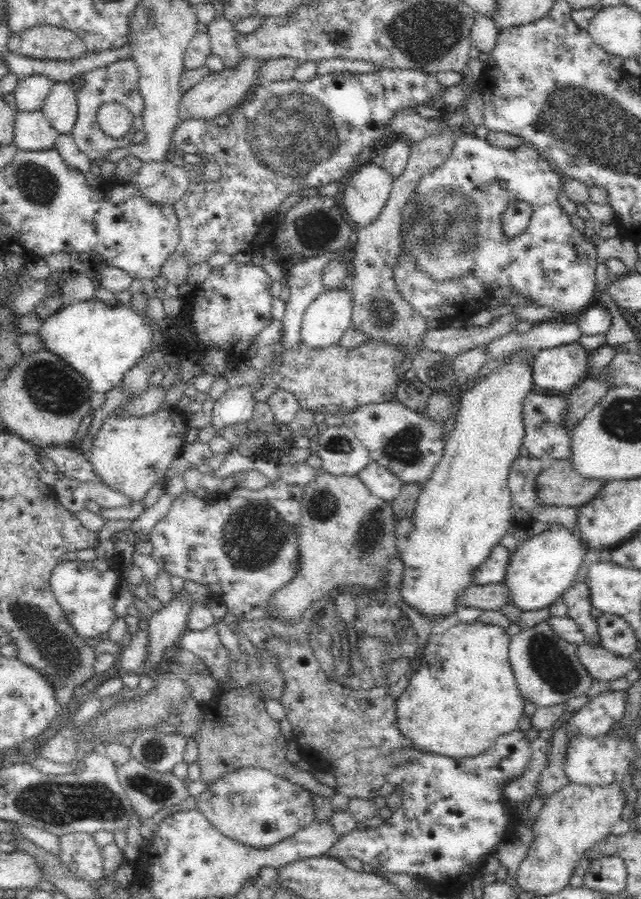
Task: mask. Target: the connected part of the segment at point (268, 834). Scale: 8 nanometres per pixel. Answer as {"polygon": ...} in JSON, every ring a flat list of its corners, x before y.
{"polygon":[[240,768,207,783,206,790,196,796,196,801,200,813,216,831,256,849,271,848,315,820,313,794,306,787,262,768]]}

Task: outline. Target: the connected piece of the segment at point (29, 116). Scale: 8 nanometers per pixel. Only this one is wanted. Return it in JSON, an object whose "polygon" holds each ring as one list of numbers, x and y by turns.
{"polygon":[[41,108,15,114,13,142,19,150,48,150,58,135]]}

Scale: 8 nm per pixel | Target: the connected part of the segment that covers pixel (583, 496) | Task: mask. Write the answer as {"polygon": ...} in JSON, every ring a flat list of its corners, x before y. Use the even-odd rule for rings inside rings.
{"polygon":[[558,459,536,478,537,500,543,506,579,508,596,496,608,481,584,478,572,467,572,460]]}

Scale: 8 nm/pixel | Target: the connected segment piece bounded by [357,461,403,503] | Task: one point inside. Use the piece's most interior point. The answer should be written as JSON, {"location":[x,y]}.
{"location":[381,482]}

